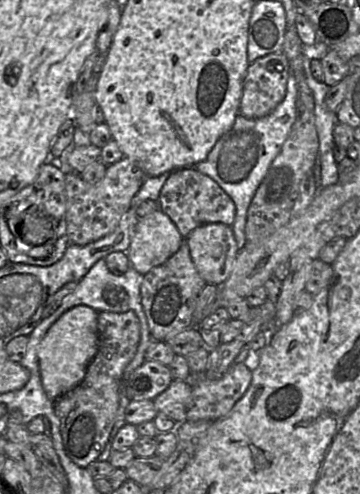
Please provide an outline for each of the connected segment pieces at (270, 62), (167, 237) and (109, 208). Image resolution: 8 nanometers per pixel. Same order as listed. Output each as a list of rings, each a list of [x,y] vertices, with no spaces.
[[[282,52],[249,64],[240,102],[240,114],[249,119],[269,115],[285,98],[290,67]]]
[[[159,208],[139,218],[127,250],[130,265],[145,275],[176,253],[184,242],[173,221]]]
[[[127,157],[108,165],[104,178],[95,184],[84,181],[74,171],[67,171],[66,224],[69,244],[87,245],[113,232],[121,218],[130,210],[132,200],[146,178],[144,172]]]

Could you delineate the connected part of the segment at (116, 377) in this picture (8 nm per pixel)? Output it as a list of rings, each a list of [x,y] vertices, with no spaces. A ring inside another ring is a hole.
[[[133,311],[124,313],[98,312],[97,328],[98,350],[88,365],[84,379],[73,390],[54,401],[55,414],[59,419],[65,452],[75,464],[84,468],[98,459],[108,441],[119,407],[120,386],[123,382],[124,369],[134,358],[140,341],[140,324]]]

